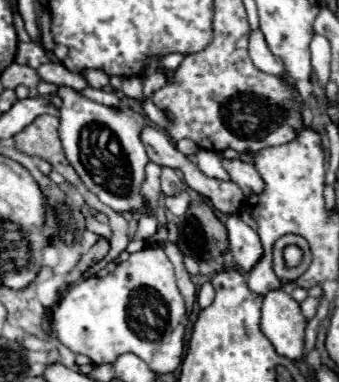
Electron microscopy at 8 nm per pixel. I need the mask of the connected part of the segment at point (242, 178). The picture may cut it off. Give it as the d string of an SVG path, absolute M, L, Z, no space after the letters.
M224 159L224 169L228 169L230 173L230 179L240 185L240 189L246 193L246 195L252 195L252 193L262 193L264 191L264 179L260 177L260 173L256 171L254 165L248 165L240 159Z

